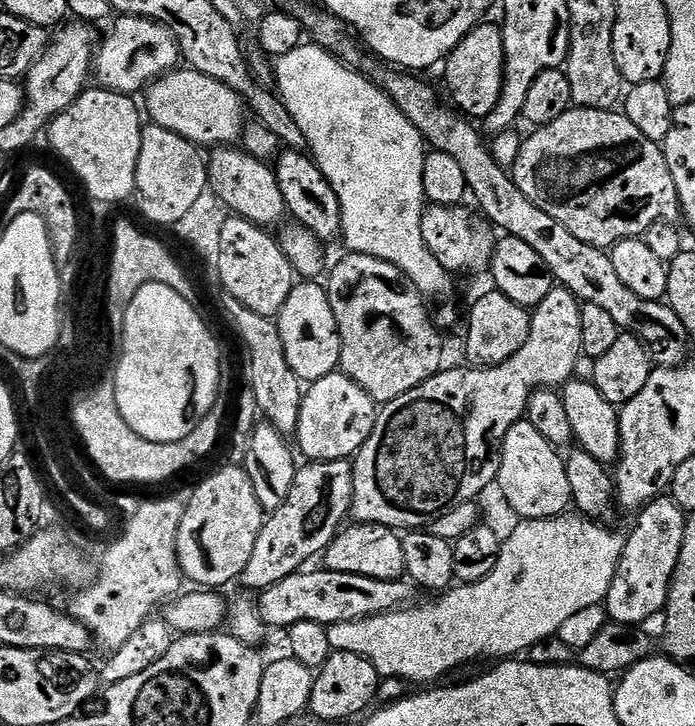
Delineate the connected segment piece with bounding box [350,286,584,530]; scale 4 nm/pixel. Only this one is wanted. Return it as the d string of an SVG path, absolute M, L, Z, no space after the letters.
M553 286L550 294L546 294L546 298L542 298L542 302L531 309L532 329L528 335L527 342L522 346L522 350L518 350L518 354L514 354L514 358L510 358L496 368L463 366L464 368L452 368L449 372L441 370L435 376L431 376L426 382L422 382L414 390L402 394L402 398L394 398L390 403L383 405L377 411L374 430L370 434L370 438L366 438L366 442L354 457L352 466L354 494L352 495L351 519L358 524L377 524L378 526L386 526L397 530L424 530L431 526L443 512L454 510L454 506L473 503L490 482L498 479L500 475L500 451L504 448L504 439L506 434L510 434L510 430L519 420L525 419L532 393L537 388L559 389L573 379L578 358L584 355L581 307L581 301L576 299L576 295L573 292L559 286Z

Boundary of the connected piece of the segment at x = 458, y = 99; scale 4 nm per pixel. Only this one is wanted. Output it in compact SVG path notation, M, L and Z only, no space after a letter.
M481 22L472 28L442 64L444 84L452 95L451 103L468 118L483 118L492 113L498 104L504 81L504 34L499 23L488 23Z

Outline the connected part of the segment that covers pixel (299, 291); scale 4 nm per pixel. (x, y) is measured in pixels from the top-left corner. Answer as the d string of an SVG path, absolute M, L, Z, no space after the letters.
M297 282L275 321L282 338L282 350L286 350L286 362L290 362L290 370L294 370L301 382L321 380L339 369L340 331L323 283Z

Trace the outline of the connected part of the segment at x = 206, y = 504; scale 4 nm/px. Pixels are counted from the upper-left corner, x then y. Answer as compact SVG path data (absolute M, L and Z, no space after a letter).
M225 466L212 472L192 492L184 504L184 517L178 526L176 553L181 573L204 590L220 590L223 584L239 581L254 542L262 530L266 513L254 494L254 482L240 466Z

